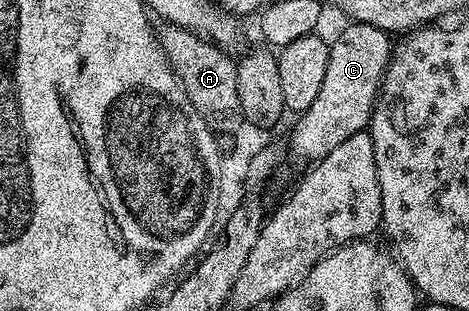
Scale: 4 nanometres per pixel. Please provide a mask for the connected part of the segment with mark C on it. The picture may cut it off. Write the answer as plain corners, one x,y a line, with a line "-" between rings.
348,22
345,25
336,41
333,39
328,45
326,78
322,78
318,98
310,102
305,112
299,113
297,120
300,121
292,128
292,152
307,162
321,160
334,146
342,146
346,138
367,129
392,56
394,40
389,33
369,24

